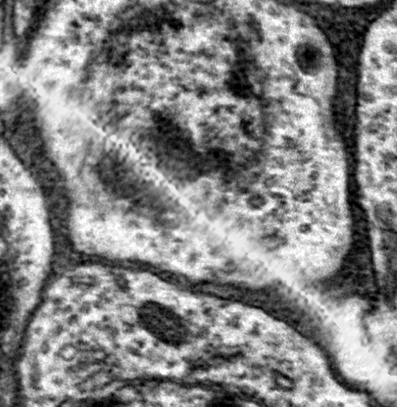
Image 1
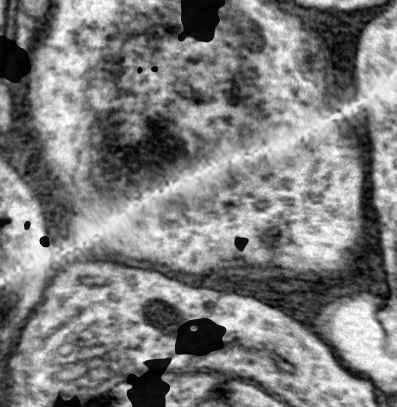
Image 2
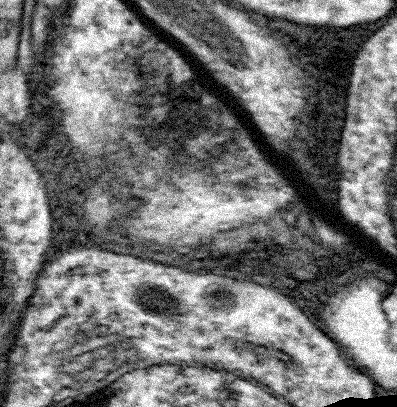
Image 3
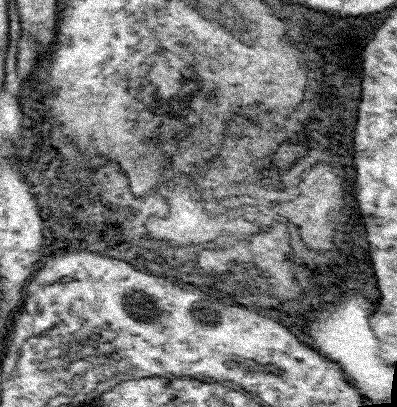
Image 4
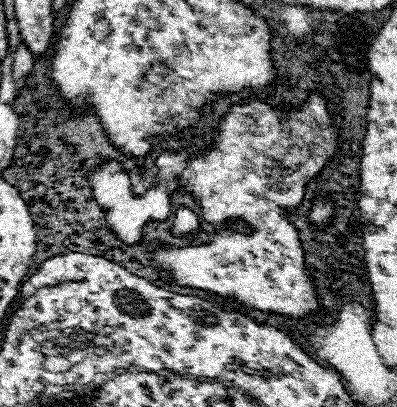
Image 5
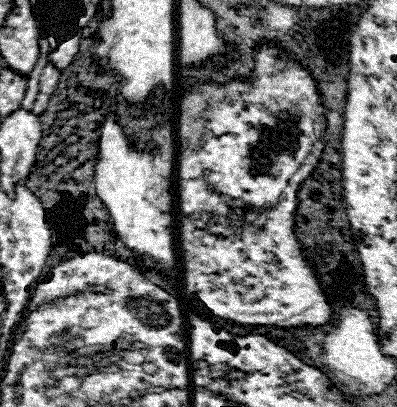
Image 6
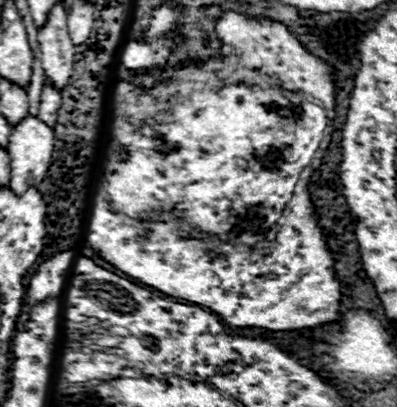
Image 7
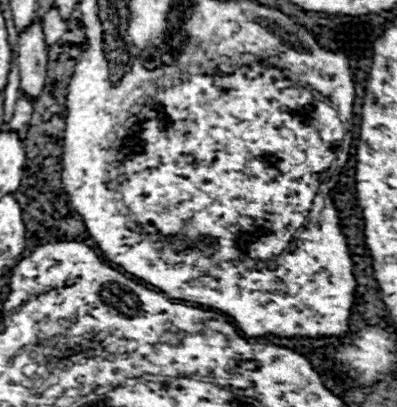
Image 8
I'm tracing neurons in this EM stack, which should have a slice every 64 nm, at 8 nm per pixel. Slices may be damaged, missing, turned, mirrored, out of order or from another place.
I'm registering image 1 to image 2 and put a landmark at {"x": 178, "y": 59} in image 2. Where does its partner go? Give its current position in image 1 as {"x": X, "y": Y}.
{"x": 181, "y": 53}

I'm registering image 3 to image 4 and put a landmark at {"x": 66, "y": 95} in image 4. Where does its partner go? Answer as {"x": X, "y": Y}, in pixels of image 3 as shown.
{"x": 78, "y": 81}

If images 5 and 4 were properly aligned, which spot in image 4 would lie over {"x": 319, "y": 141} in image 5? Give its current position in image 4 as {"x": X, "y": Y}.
{"x": 312, "y": 136}

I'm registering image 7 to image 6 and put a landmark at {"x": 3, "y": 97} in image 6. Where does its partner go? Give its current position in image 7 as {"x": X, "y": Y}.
{"x": 7, "y": 97}

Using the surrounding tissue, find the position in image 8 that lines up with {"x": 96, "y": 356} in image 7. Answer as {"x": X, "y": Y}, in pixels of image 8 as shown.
{"x": 105, "y": 364}

